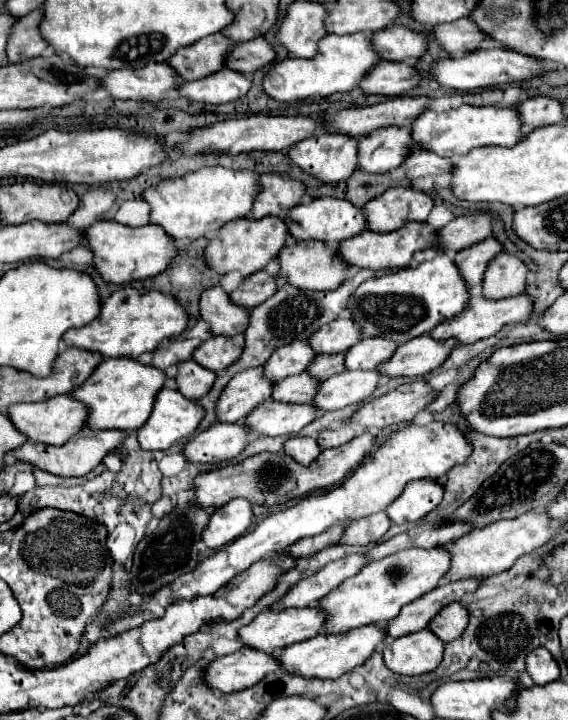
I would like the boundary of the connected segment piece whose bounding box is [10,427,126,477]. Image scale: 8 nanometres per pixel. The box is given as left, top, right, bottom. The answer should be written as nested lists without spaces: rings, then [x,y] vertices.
[[[84,427],[78,435],[74,435],[70,441],[66,441],[66,443],[60,445],[60,447],[26,441],[22,447],[18,447],[16,451],[12,451],[10,457],[20,459],[20,461],[26,461],[26,463],[32,463],[34,467],[44,469],[44,471],[50,471],[50,473],[54,473],[54,475],[80,477],[80,475],[90,473],[94,467],[98,467],[98,465],[102,463],[102,459],[104,459],[110,451],[116,451],[116,449],[124,443],[124,439],[126,439],[126,433],[124,433],[124,431],[118,431],[118,429],[102,429],[102,431],[96,431],[96,429]]]

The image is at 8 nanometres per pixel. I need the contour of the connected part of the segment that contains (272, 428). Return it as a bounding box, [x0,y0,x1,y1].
[246,399,318,435]

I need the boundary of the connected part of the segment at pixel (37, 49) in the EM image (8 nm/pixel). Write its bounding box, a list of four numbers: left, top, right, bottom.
[6,9,48,63]

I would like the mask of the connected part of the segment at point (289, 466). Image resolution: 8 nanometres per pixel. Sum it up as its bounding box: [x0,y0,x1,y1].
[190,433,376,507]

